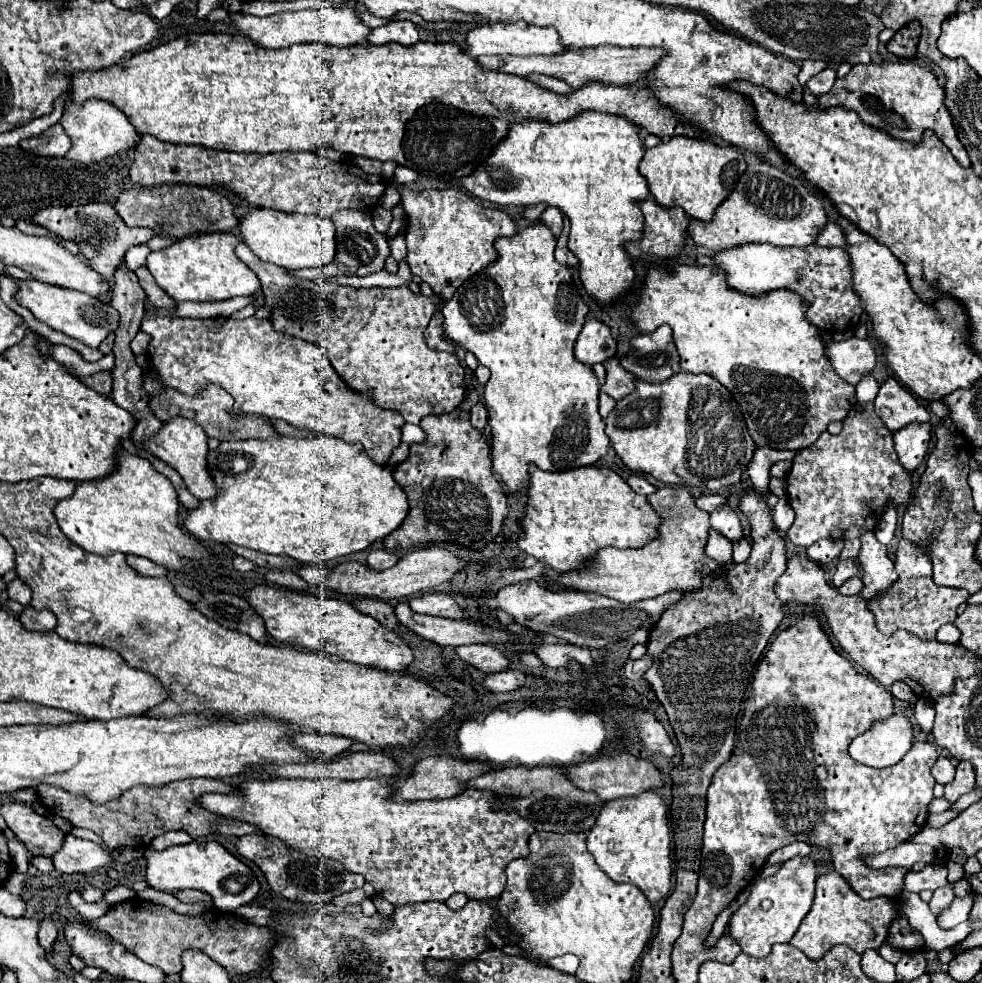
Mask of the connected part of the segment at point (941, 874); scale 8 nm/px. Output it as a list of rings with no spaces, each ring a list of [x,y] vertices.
[[[928,864],[920,872],[908,872],[904,882],[906,882],[906,890],[910,892],[936,890],[942,886],[950,886],[950,882],[946,880],[946,866],[942,864]]]

